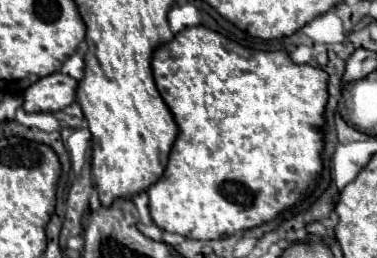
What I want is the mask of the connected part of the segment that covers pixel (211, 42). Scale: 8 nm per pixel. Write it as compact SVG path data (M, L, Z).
M203 25L185 29L171 43L161 45L153 55L151 67L153 67L155 85L161 93L163 101L171 109L173 119L179 127L179 133L177 133L177 139L171 147L169 163L167 163L163 177L147 189L151 219L159 229L169 231L169 233L177 233L177 235L183 235L189 239L227 237L227 235L241 233L245 229L251 229L251 227L257 227L265 221L275 219L281 211L293 207L303 195L307 195L313 189L313 185L315 185L315 181L323 169L323 165L321 165L321 149L323 149L321 127L325 125L323 111L325 111L325 103L327 103L327 73L321 67L295 65L285 51L251 51L251 49L245 49L239 43L235 43L235 41L231 41L231 39L227 39L227 37L207 29Z

